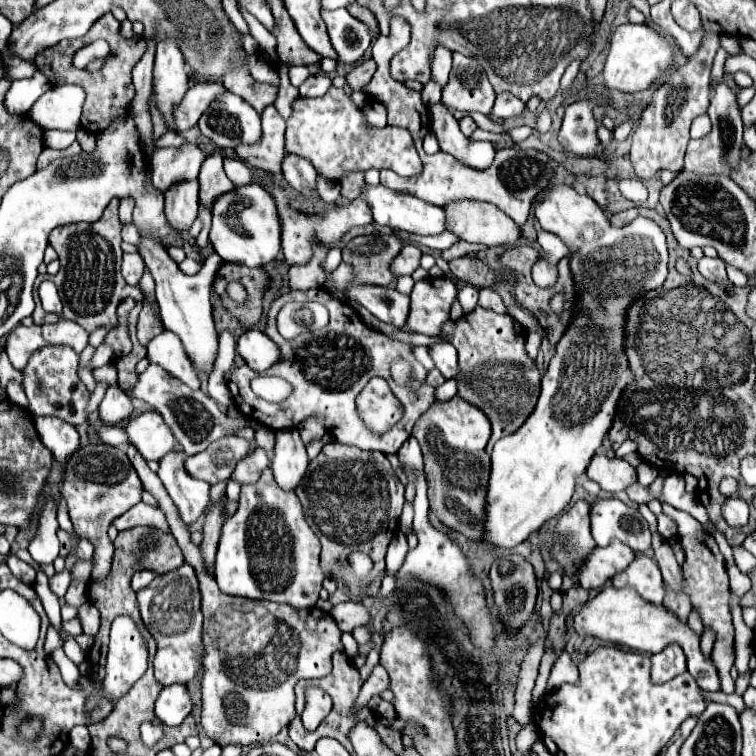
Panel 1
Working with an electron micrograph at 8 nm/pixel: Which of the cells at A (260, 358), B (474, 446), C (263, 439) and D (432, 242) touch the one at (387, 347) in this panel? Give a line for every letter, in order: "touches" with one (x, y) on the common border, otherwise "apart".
A: touches (277, 350)
B: touches (420, 417)
C: touches (268, 428)
D: apart

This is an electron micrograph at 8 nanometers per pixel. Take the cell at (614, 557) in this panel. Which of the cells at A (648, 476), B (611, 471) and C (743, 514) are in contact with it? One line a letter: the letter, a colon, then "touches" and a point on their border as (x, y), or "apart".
A: apart
B: apart
C: apart

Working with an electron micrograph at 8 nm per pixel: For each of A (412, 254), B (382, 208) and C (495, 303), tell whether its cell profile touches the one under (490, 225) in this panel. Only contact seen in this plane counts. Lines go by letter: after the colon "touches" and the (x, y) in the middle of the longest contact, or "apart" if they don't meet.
A: apart
B: touches (445, 218)
C: apart

